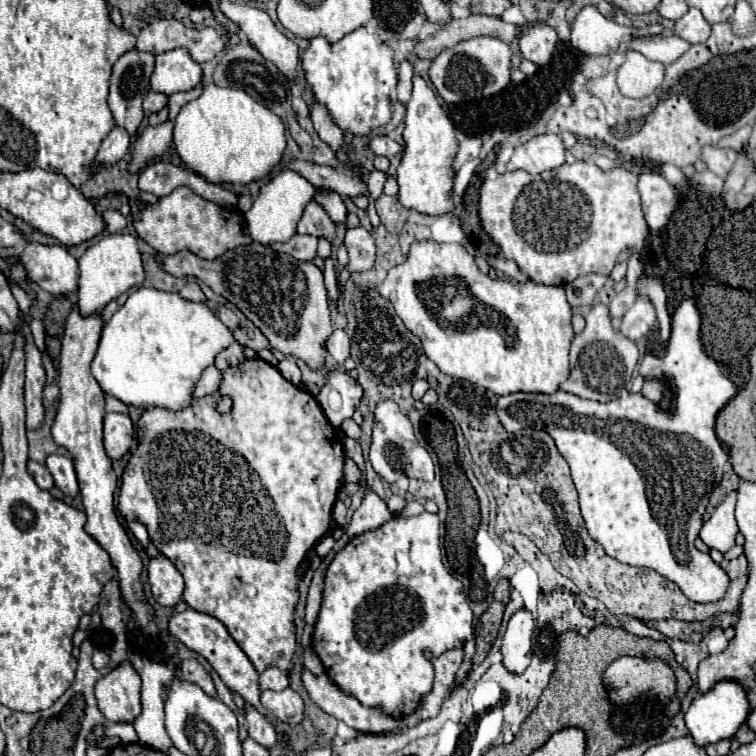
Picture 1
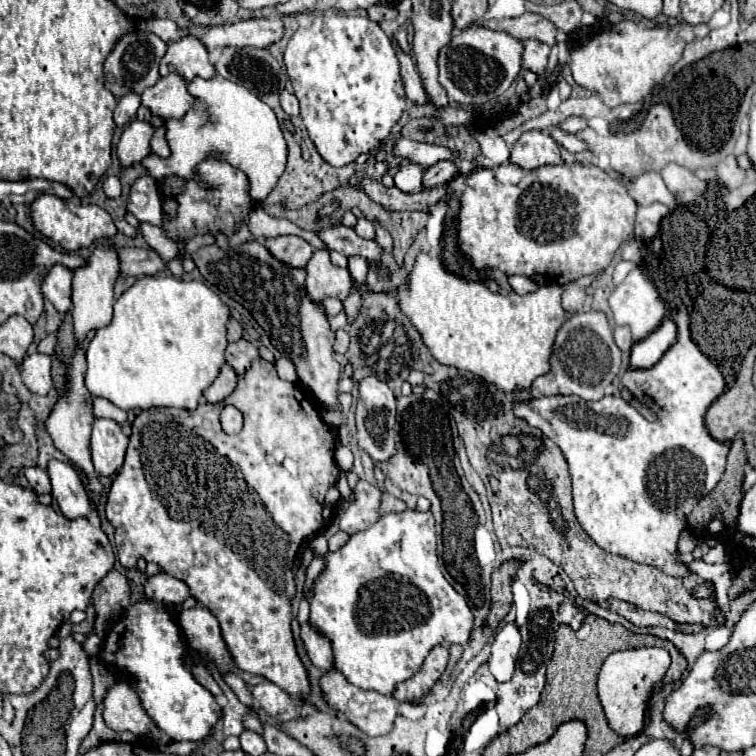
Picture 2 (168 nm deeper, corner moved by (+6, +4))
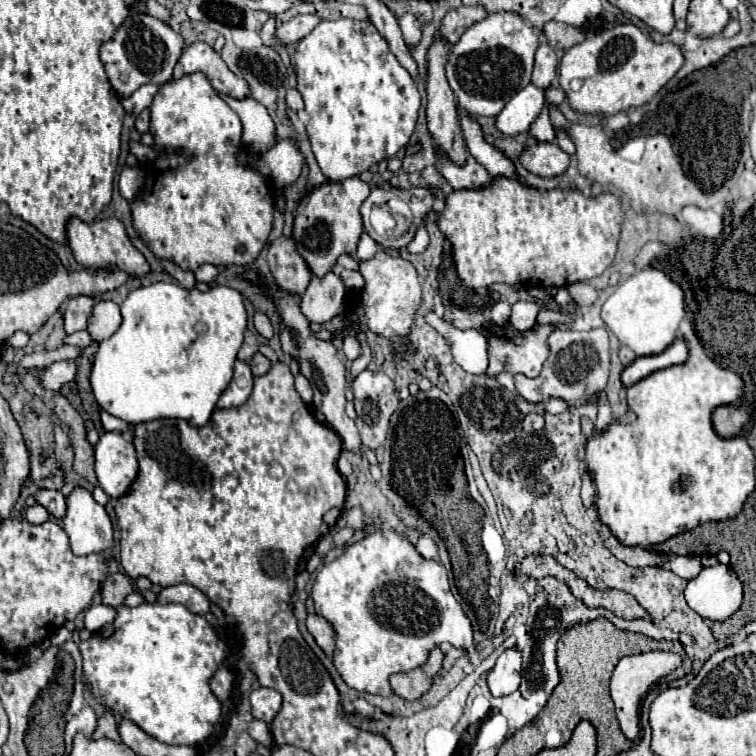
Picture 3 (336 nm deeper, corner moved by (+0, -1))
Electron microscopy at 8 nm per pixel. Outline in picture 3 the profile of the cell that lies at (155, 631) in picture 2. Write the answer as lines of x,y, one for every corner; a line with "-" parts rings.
142,603
138,607
122,605
116,609
112,625
92,633
92,637
82,641
78,647
82,655
84,683
100,705
112,709
122,719
136,723
150,737
166,745
196,747
212,735
214,723
220,719
222,705
210,691
210,677
226,659
228,643
202,615
194,615
178,603

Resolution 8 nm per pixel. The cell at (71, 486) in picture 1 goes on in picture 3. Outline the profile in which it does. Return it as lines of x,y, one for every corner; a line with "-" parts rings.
78,487
66,501
68,513
64,517
64,531
70,537
72,553
86,557
110,551
114,543
112,521
106,509
94,501
92,493

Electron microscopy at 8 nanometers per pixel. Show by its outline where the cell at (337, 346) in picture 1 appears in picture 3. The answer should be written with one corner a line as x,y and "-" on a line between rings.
346,335
346,337
344,337
344,355
346,355
350,361
354,361
354,359
358,359
358,357
362,355
360,341
358,341
356,337
352,337
352,335

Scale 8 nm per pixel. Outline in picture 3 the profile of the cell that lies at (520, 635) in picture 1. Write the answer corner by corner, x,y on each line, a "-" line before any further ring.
506,649
502,657
496,661
494,669
488,673
486,683
494,697
510,695
520,685
520,663
522,655
516,649

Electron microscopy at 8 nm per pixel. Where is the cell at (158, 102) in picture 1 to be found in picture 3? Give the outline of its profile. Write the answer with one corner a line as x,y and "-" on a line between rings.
190,73
184,75
182,79
176,79
174,83
166,83
162,85
162,89
158,91
158,95
154,97
152,105
150,105
150,133
154,135
154,149
158,151
156,159
154,159
154,169
156,175
146,177
142,191
130,201
132,207
132,225
138,231
140,239
144,241
144,245
154,253
154,257
158,259
166,259
174,265
178,265
184,271
194,271
204,263
212,263
216,267
226,267
226,265
252,265
256,261
256,257
260,255
262,247
266,245
266,239
270,235
272,229
272,215
274,215
274,189
268,177
264,177
258,169
254,169
252,165
242,165
238,163
238,153
242,149
242,123
238,119
238,115
228,107
228,103
218,95
218,91
212,87
210,79
204,73

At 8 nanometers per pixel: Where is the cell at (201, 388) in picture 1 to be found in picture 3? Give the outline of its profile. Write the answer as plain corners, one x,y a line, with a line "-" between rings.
236,361
234,377
232,377
230,385
226,387
226,391
220,395
218,407
220,409
222,407
240,407
250,397
250,391
252,391
252,371
250,371
248,363

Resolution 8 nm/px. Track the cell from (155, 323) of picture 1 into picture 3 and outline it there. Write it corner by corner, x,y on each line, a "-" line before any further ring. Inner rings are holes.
154,283
154,285
148,285
148,287
138,287
134,291
128,293
126,301
122,303
120,307
122,311
122,323
118,327
118,331
110,337
110,339
104,339
100,341
100,347
98,347
98,353
96,353
96,359
94,359
94,365
92,365
92,377
90,377
90,383
92,383
92,389
94,389
94,397
98,401
98,405
110,413
112,417
118,417
130,425
138,425
138,423
146,423
146,421
154,421
154,419
184,419
186,423
190,423
192,427
202,427
210,421
210,415
212,411
216,409
216,401
218,397
222,395
222,391
228,387
230,379
232,379
232,373
234,373
234,361
236,361
236,353
244,341
244,331
246,331
246,325
248,325
248,313
246,313
246,307
244,307
244,297
242,293
238,293
236,289
232,287
222,287
222,285
216,285
214,289
206,291
206,293
200,293
198,289
182,289
178,283
-
196,321
204,321
208,325
208,333
204,335
196,335
194,331
194,325

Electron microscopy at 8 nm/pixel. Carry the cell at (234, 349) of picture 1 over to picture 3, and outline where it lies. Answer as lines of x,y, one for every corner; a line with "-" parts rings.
256,353
254,357
252,357
252,361
250,361
250,369
252,369
252,373
254,375
264,375
266,371
270,371
270,359
268,357
264,357
262,353

